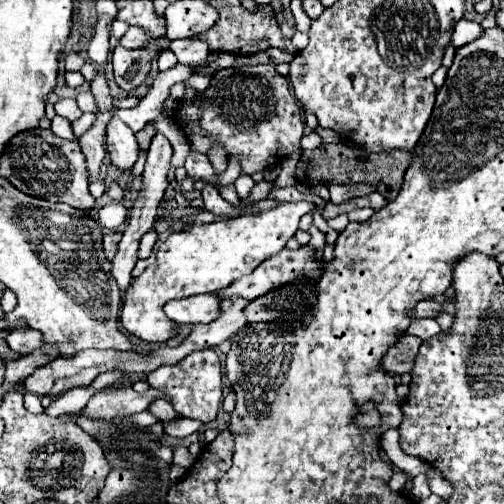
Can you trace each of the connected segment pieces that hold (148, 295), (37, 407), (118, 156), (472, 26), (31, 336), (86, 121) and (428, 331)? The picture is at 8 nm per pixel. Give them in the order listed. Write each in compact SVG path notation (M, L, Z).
M310 201L280 203L278 207L260 211L256 215L242 215L208 225L192 225L180 233L172 233L164 243L160 243L156 263L146 267L144 273L126 289L120 313L122 327L144 341L168 341L174 331L172 321L168 321L162 311L166 301L188 295L216 293L238 277L252 273L252 269L256 269L262 261L284 249L286 241L298 231L300 217L312 209L314 203Z
M26 393L26 395L24 395L24 407L26 407L28 411L32 411L32 413L44 413L44 407L42 407L42 403L40 403L40 397L34 395L34 393Z
M112 117L106 123L106 149L112 165L120 171L132 169L138 159L138 141L132 129L118 117Z
M460 19L454 25L454 35L452 35L452 45L454 47L462 47L474 39L478 39L484 33L482 25L476 21L468 21L468 19Z
M24 327L24 329L16 329L16 331L8 333L6 341L8 341L8 347L10 347L12 351L28 353L28 351L32 351L32 349L38 349L38 347L44 343L44 337L42 337L40 331L30 329L30 327Z
M84 113L84 117L80 117L76 123L72 123L74 135L76 135L76 137L84 135L84 133L92 127L92 123L94 123L94 113Z
M414 319L406 329L406 335L416 335L420 339L430 339L440 333L440 325L434 319Z

